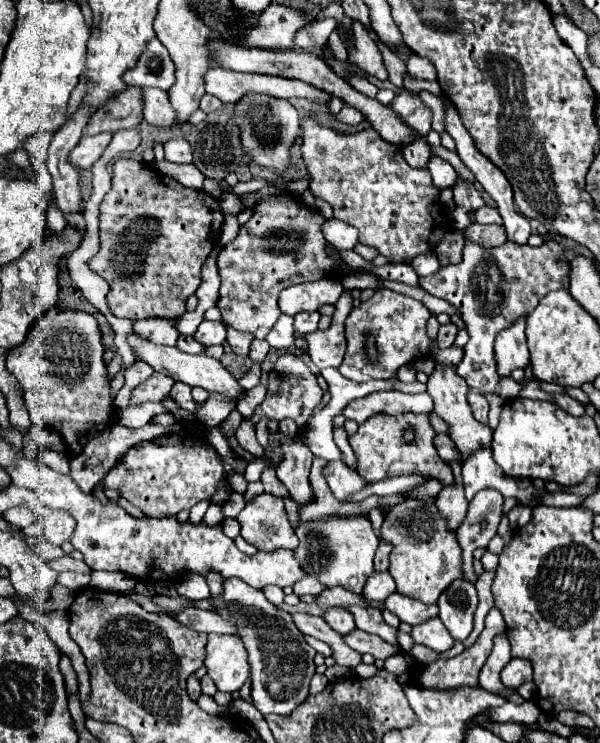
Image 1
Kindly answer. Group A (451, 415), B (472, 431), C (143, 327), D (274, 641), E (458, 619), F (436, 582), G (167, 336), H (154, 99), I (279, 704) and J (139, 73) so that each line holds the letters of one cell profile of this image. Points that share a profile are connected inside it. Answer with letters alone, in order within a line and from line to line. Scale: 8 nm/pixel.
A B
C G
D I
E
F
H
J

